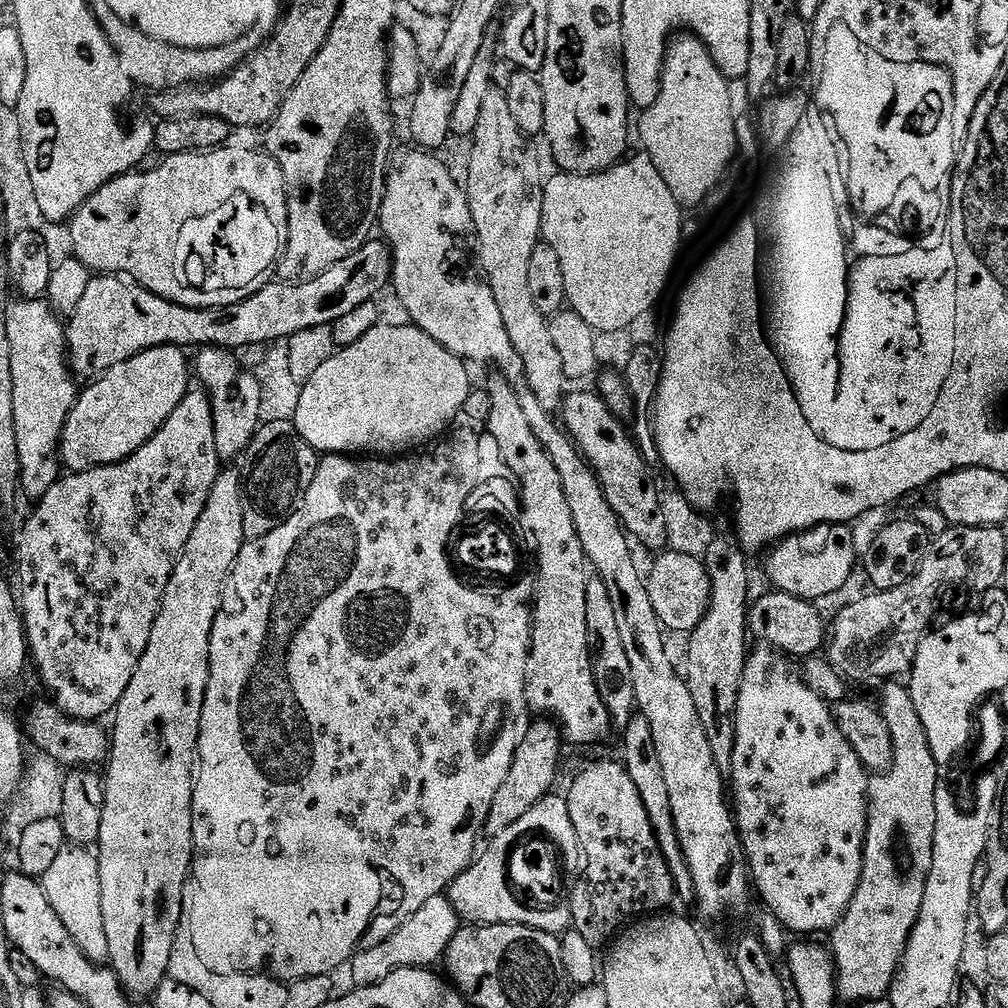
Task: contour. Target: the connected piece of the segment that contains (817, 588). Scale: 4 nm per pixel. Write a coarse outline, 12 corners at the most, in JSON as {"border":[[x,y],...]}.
{"border":[[820,524],[763,557],[775,591],[813,602],[858,568],[855,531]]}

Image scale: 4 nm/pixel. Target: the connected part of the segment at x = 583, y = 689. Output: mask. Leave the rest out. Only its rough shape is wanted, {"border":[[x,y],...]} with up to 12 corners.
{"border":[[512,384],[492,435],[534,541],[528,706],[563,739],[613,731],[586,630],[590,565]]}

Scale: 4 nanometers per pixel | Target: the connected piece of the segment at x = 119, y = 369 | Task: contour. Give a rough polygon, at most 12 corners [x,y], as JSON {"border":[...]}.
{"border":[[173,344],[100,373],[60,435],[69,473],[117,464],[188,395]]}

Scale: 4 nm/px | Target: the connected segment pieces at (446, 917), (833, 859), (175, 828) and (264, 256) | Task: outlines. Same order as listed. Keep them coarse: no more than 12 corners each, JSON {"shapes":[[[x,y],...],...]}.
{"shapes":[[[441,894],[357,951],[352,984],[439,965],[459,914]],[[767,646],[730,773],[750,880],[789,933],[844,919],[869,773]],[[225,467],[114,713],[107,963],[169,979],[210,634],[246,543]],[[267,151],[164,156],[73,214],[73,257],[187,308],[269,284]]]}

